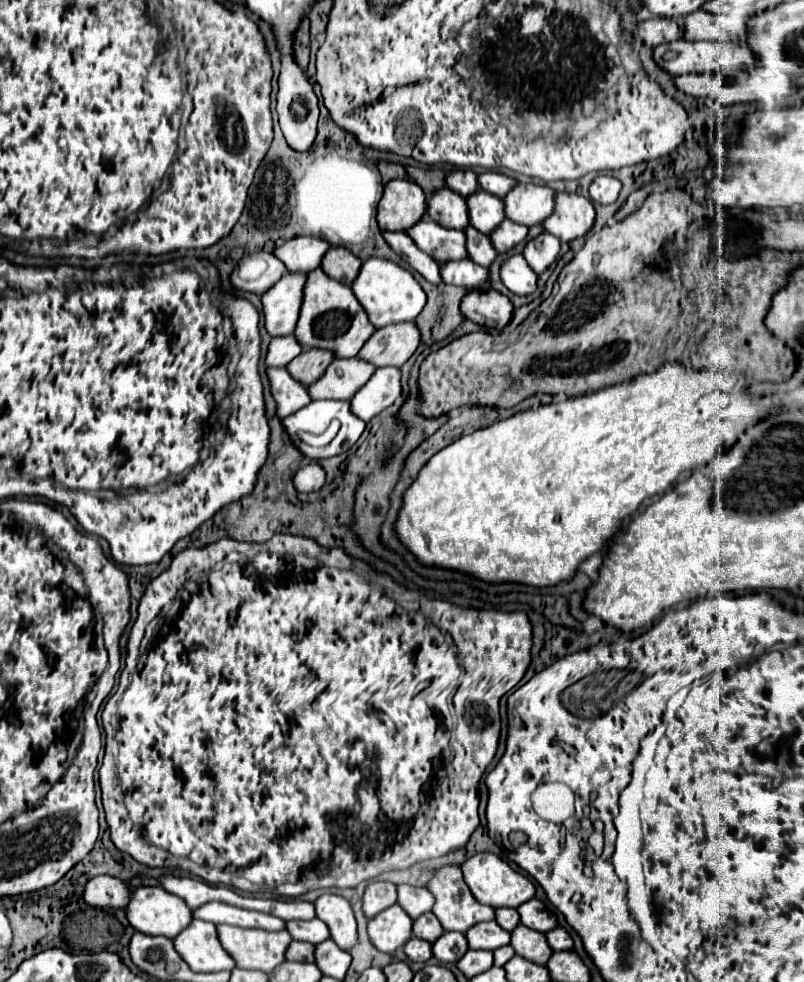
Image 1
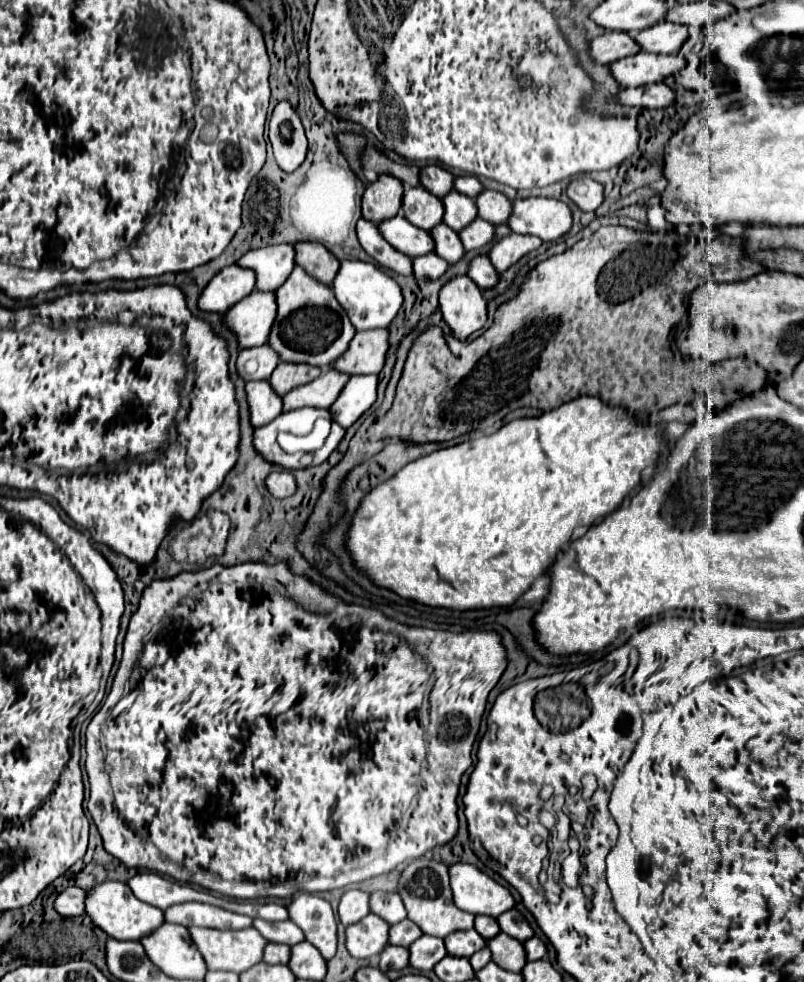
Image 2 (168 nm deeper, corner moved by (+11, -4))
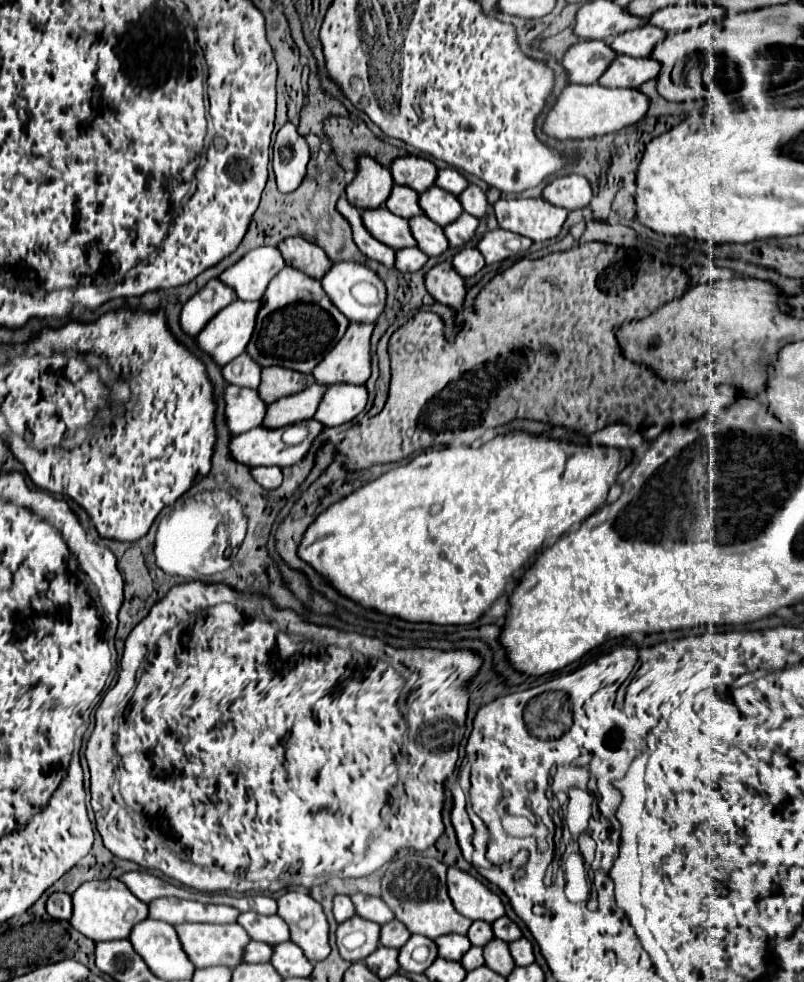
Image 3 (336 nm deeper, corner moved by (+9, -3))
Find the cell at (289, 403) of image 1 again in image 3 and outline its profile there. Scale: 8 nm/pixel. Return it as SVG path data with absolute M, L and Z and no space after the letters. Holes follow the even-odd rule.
M227 386L225 402L227 402L227 410L225 410L227 422L233 436L263 424L267 404L261 400L257 390L241 388L241 386Z

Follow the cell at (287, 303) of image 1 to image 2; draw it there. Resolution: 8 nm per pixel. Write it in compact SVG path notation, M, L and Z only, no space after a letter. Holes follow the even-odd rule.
M251 293L243 297L233 309L225 311L223 325L237 335L239 349L257 347L267 343L271 321L275 321L275 295L273 293Z

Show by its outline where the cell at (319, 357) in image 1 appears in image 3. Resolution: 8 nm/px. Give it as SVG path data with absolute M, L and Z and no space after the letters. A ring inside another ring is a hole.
M269 366L269 368L263 368L261 384L257 390L259 390L261 400L271 404L283 396L291 396L309 388L309 384L313 382L315 382L313 374L301 374L301 372L281 368L281 366Z

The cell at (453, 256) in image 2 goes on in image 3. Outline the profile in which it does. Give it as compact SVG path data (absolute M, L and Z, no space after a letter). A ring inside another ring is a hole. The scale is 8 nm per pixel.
M427 216L409 218L409 226L413 232L413 238L417 240L417 246L427 256L441 256L449 248L449 240L445 240L443 228L433 220L429 220Z

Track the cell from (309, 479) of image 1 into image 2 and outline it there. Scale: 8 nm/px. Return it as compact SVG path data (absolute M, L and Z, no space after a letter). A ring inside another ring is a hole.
M275 471L271 475L267 475L265 485L269 489L269 493L277 499L289 497L291 493L295 493L295 479L291 477L289 471Z

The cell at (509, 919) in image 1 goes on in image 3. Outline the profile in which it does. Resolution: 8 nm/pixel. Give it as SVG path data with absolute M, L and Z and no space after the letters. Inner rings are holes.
M477 920L477 922L471 924L471 928L467 932L467 938L471 940L473 946L485 946L493 938L493 928L491 928L491 924L485 924L483 920Z

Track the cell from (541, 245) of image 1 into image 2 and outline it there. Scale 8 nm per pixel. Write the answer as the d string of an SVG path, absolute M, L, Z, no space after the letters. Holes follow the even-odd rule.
M509 233L505 237L501 237L499 241L495 241L489 249L489 259L493 263L493 267L503 273L507 271L513 263L517 263L523 255L527 255L529 251L537 249L541 245L541 239L531 237L531 235L517 235L517 233Z

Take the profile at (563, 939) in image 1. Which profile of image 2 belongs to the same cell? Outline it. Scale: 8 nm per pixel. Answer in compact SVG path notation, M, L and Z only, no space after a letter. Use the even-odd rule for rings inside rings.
M537 937L527 939L527 941L523 943L523 949L525 949L525 953L527 953L527 961L537 961L537 959L543 959L543 957L545 957L545 953L547 953L545 943L543 943L541 939L537 939Z

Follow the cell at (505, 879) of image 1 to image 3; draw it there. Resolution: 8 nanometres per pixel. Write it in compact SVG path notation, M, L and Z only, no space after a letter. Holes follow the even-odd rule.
M449 868L447 888L455 910L467 916L469 920L495 922L497 918L505 916L503 900L481 880L473 878L469 872L463 872L459 868Z

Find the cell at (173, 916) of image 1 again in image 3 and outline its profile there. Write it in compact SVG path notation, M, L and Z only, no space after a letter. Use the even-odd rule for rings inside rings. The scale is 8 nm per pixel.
M117 878L91 880L91 882L81 884L73 892L73 918L71 918L71 924L83 936L87 936L95 942L127 938L129 932L133 930L133 926L147 920L147 918L149 918L149 906L145 902L137 900L137 896L133 896L133 892L129 892L129 888Z

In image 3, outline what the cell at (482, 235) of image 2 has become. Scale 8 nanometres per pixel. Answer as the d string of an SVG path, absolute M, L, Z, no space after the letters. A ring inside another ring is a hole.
M463 214L459 220L445 226L443 230L445 230L445 236L447 236L451 248L463 248L475 236L477 226L479 226L479 220L475 216Z

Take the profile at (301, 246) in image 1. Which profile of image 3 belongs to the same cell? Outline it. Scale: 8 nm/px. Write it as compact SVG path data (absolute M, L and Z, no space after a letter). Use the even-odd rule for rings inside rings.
M261 246L247 252L219 278L235 288L239 300L261 300L269 282L285 268L285 260L275 246Z

